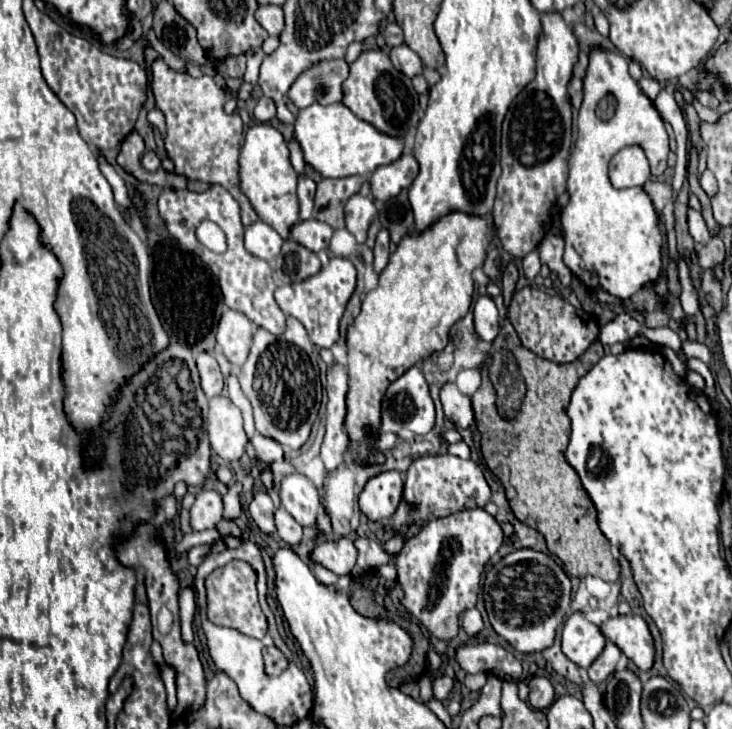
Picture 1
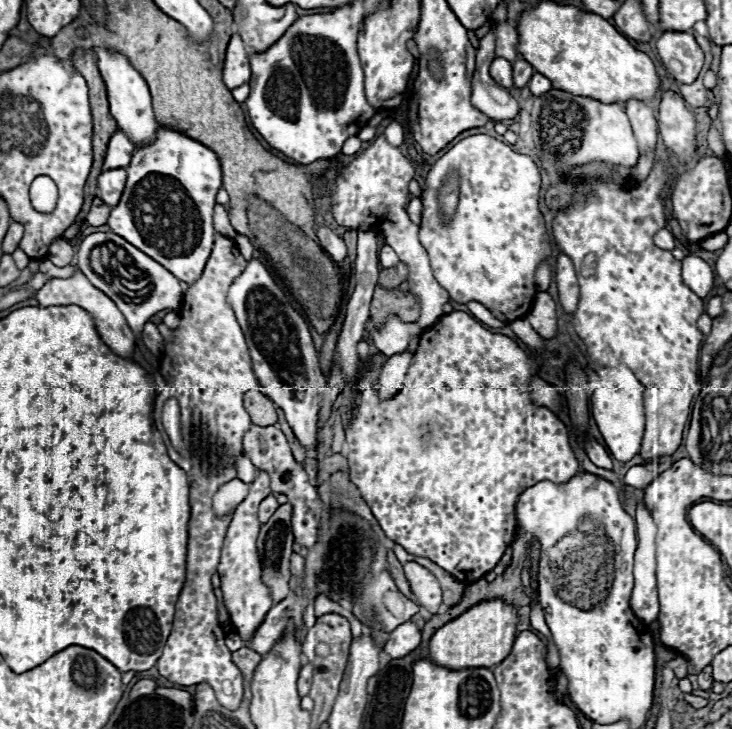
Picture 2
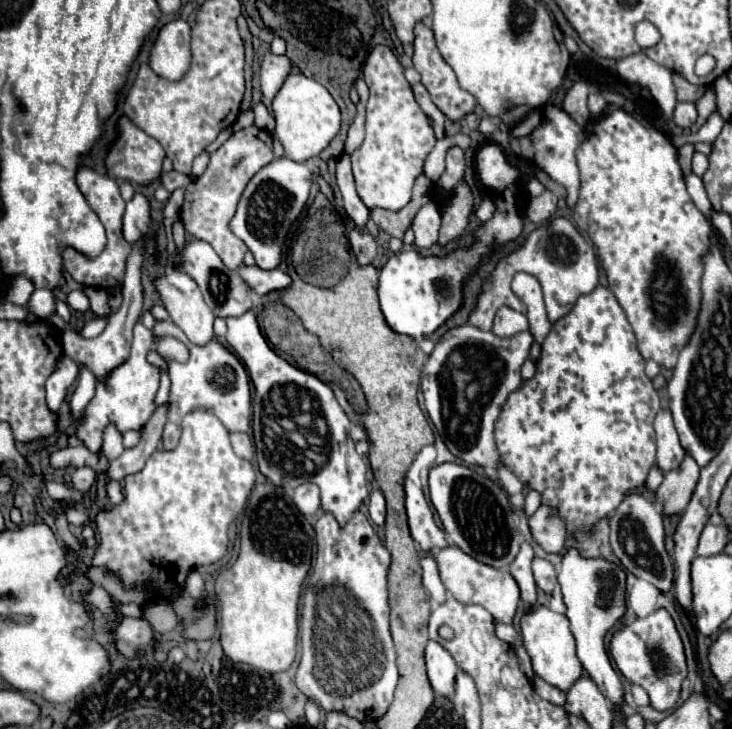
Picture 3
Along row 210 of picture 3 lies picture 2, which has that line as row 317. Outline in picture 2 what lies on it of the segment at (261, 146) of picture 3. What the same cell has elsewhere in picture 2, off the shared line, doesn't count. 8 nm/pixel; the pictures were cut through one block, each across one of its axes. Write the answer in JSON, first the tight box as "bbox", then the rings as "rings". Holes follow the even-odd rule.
{"bbox":[158,234,258,710],"rings":[[[216,234],[214,240],[214,248],[210,254],[210,260],[204,268],[204,274],[188,288],[188,292],[184,294],[182,300],[182,308],[180,308],[180,326],[174,330],[174,340],[170,344],[166,344],[164,356],[168,360],[172,360],[172,368],[178,374],[188,376],[190,380],[190,402],[188,408],[184,410],[184,418],[182,418],[182,436],[184,436],[184,448],[186,456],[182,456],[180,452],[176,452],[176,448],[170,444],[168,440],[168,454],[170,458],[186,472],[188,482],[190,482],[190,506],[192,506],[192,516],[190,516],[190,528],[188,528],[188,562],[186,562],[186,584],[182,588],[180,600],[176,602],[176,616],[174,616],[174,626],[170,632],[170,638],[164,646],[164,654],[158,658],[158,670],[164,678],[182,684],[182,686],[194,686],[194,684],[210,684],[216,692],[218,702],[228,708],[228,710],[238,710],[242,704],[242,694],[244,694],[244,686],[242,686],[242,674],[240,670],[234,666],[234,662],[230,660],[230,650],[224,646],[224,630],[218,624],[218,600],[214,596],[214,588],[210,584],[212,574],[216,572],[218,560],[220,560],[220,546],[224,540],[224,532],[228,530],[228,522],[232,520],[232,514],[224,514],[218,516],[212,510],[212,494],[216,494],[216,490],[220,488],[220,484],[224,484],[224,480],[228,480],[228,476],[234,476],[234,460],[236,456],[240,456],[236,452],[236,436],[245,434],[248,426],[252,426],[250,422],[250,414],[244,410],[244,402],[242,402],[242,394],[248,388],[254,388],[258,382],[252,374],[252,362],[248,356],[248,348],[244,342],[244,334],[236,322],[234,312],[230,310],[230,306],[226,304],[226,292],[232,286],[232,282],[244,272],[244,266],[248,262],[244,260],[244,256],[240,254],[238,246],[234,244],[234,240],[224,238],[220,234]]]}

